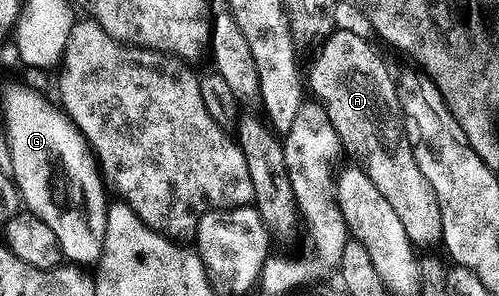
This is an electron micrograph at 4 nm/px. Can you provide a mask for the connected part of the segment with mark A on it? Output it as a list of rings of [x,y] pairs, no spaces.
[[[337,30],[330,34],[325,41],[317,46],[318,54],[310,65],[310,81],[308,77],[308,89],[315,93],[317,104],[325,109],[328,119],[340,142],[341,148],[346,149],[355,157],[353,159],[361,168],[366,170],[368,179],[388,199],[392,211],[404,223],[404,231],[409,235],[415,246],[430,245],[441,242],[442,216],[440,215],[436,197],[428,179],[420,175],[420,167],[414,158],[415,146],[410,145],[410,137],[406,134],[408,122],[402,115],[400,99],[398,98],[398,86],[395,78],[390,77],[390,69],[382,62],[380,54],[376,53],[371,42],[365,37],[352,35],[352,31]]]

